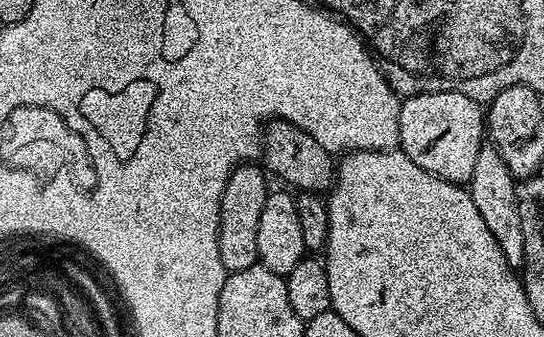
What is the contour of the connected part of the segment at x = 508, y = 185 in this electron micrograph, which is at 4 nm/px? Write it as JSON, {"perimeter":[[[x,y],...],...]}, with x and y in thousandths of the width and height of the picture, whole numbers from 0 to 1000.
{"perimeter":[[[890,430],[882,442],[882,466],[875,466],[875,501],[868,513],[860,564],[868,596],[875,596],[875,623],[890,644],[890,668],[912,703],[912,727],[926,751],[934,786],[958,795],[963,774],[963,668],[956,656],[956,608],[943,513],[926,490],[921,445],[906,430]]]}

